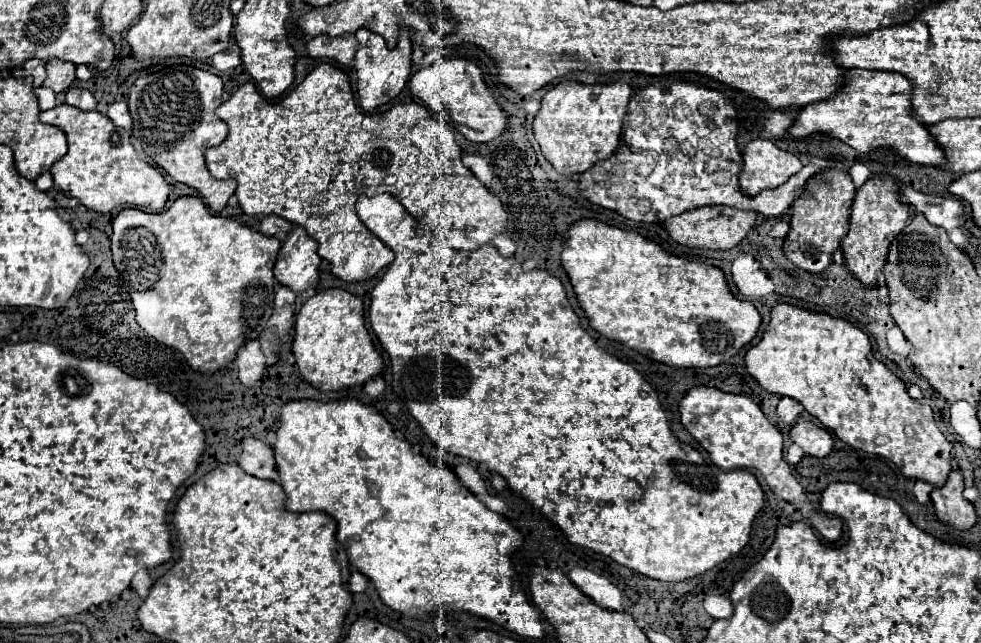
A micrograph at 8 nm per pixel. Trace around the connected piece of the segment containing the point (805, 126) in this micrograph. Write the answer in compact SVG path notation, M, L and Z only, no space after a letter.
M851 69L845 77L843 89L835 97L803 107L789 133L801 139L819 131L841 139L859 153L869 153L877 147L891 147L907 161L933 167L945 165L947 153L931 135L927 125L915 117L911 97L913 83L901 73Z

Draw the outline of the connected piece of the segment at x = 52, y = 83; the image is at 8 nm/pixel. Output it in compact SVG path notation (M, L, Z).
M49 59L45 63L47 69L47 79L45 79L45 87L51 87L55 93L61 93L65 89L69 89L75 81L75 65L61 61L61 59Z

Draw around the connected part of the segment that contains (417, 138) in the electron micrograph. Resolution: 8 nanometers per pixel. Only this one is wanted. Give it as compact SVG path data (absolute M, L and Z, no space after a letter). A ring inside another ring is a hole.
M321 63L317 65L289 95L287 99L283 101L269 101L269 99L263 99L263 95L255 89L253 83L243 83L237 87L237 91L227 99L223 101L219 107L217 107L217 117L223 119L229 127L229 135L227 139L217 145L217 147L209 147L205 151L205 161L207 161L207 169L209 173L215 177L215 179L235 179L237 181L237 199L239 199L239 205L243 207L243 211L247 215L259 215L259 217L265 217L269 213L275 213L291 223L297 223L297 225L303 225L305 231L319 243L319 255L323 259L327 259L331 263L331 271L333 275L337 275L339 279L343 281L365 281L369 277L373 277L381 267L389 265L393 261L393 251L381 243L373 233L369 233L369 229L365 229L365 225L359 221L357 213L355 213L355 201L361 193L369 193L369 197L377 195L377 193L391 193L397 201L401 201L401 205L409 211L409 215L413 215L419 223L423 223L425 227L433 229L433 231L439 231L441 235L447 237L449 245L453 249L459 249L459 251L473 251L485 243L489 243L497 233L501 233L505 229L505 221L507 221L507 215L505 215L505 209L501 207L501 201L497 195L493 195L463 163L461 163L461 147L457 145L455 141L455 133L452 127L449 127L443 119L437 119L433 117L423 105L419 103L397 103L393 105L389 111L385 113L365 113L363 109L359 109L355 105L355 99L353 99L353 93L351 93L351 85L349 85L349 77L329 65L329 63Z

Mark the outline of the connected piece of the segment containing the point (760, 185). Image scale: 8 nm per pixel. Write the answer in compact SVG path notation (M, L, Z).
M753 139L743 151L741 189L747 195L783 185L791 175L801 171L803 163L789 151L777 147L769 139Z

